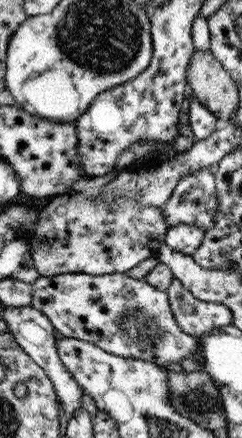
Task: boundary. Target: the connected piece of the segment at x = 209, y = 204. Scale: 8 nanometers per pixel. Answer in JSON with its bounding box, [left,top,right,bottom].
[163,167,219,229]

